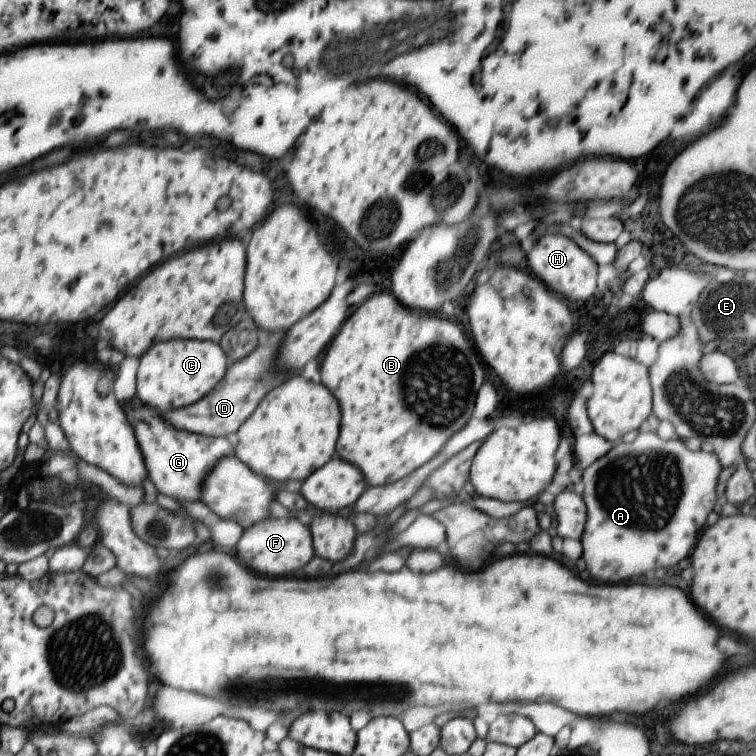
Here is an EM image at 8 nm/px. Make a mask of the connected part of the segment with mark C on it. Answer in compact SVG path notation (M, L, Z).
M167 340L165 344L157 344L157 348L149 348L149 356L139 358L134 396L159 412L185 407L207 394L225 376L227 366L227 356L218 343Z

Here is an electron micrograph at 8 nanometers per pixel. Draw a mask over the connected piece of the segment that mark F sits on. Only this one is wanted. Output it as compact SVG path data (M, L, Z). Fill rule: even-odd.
M294 516L265 520L247 527L239 537L233 550L236 560L245 568L253 568L261 576L281 578L303 568L315 556L312 533L308 526L301 524Z

